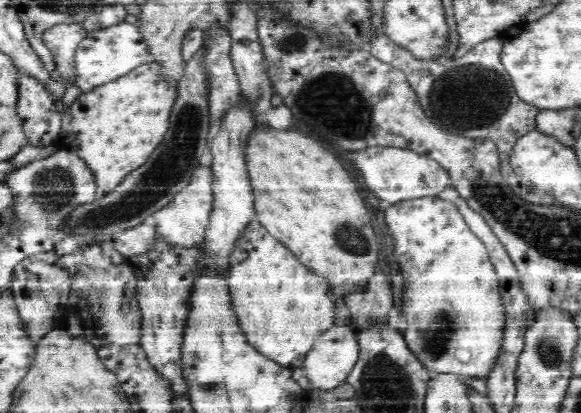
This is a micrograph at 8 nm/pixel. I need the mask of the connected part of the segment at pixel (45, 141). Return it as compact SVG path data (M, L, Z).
M20 74L17 114L29 144L46 146L62 134L63 114L36 80Z

